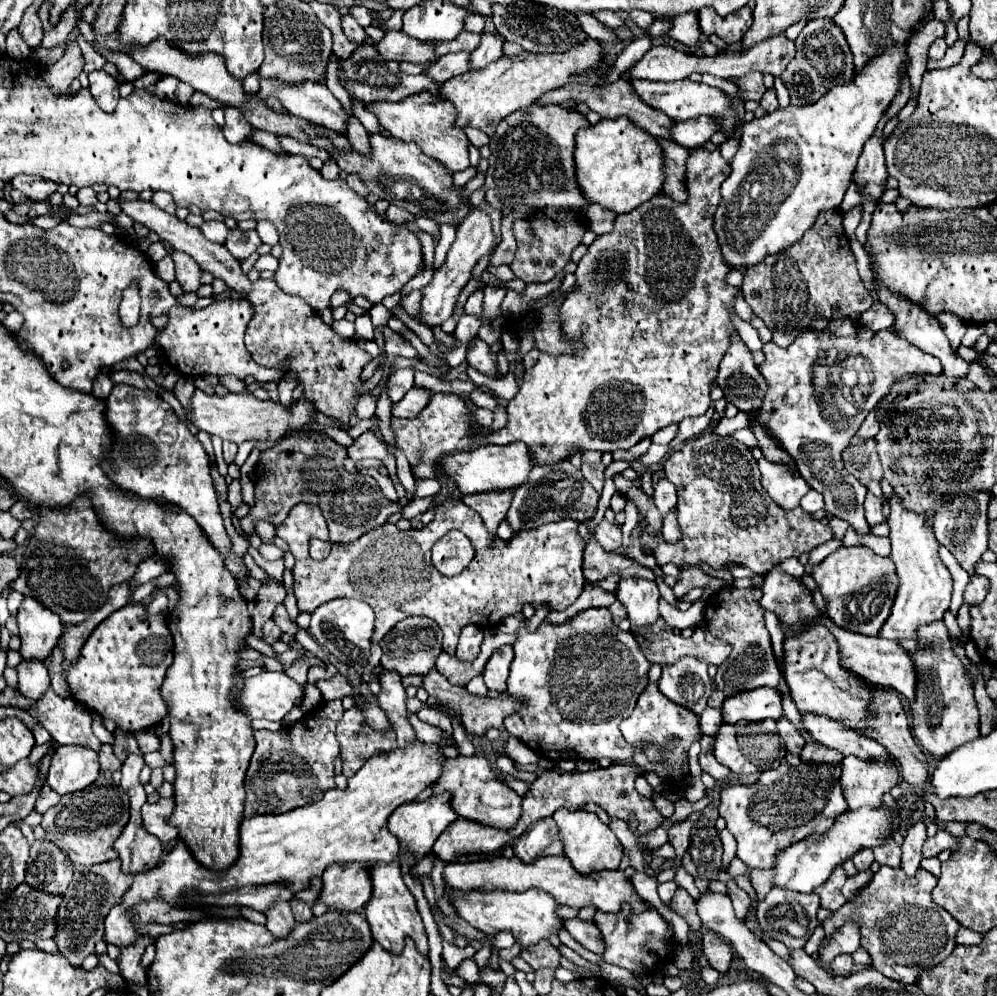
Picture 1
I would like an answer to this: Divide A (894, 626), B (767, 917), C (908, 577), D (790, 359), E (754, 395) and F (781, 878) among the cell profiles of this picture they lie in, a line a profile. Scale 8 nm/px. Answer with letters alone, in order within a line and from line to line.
A C
B
D
E
F

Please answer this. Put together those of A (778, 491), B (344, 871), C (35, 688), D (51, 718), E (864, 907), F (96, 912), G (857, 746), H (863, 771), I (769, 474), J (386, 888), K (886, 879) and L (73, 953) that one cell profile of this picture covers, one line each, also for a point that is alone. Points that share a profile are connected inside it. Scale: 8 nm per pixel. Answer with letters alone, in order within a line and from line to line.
A I
B
C
D
E K
F L
G
H
J

